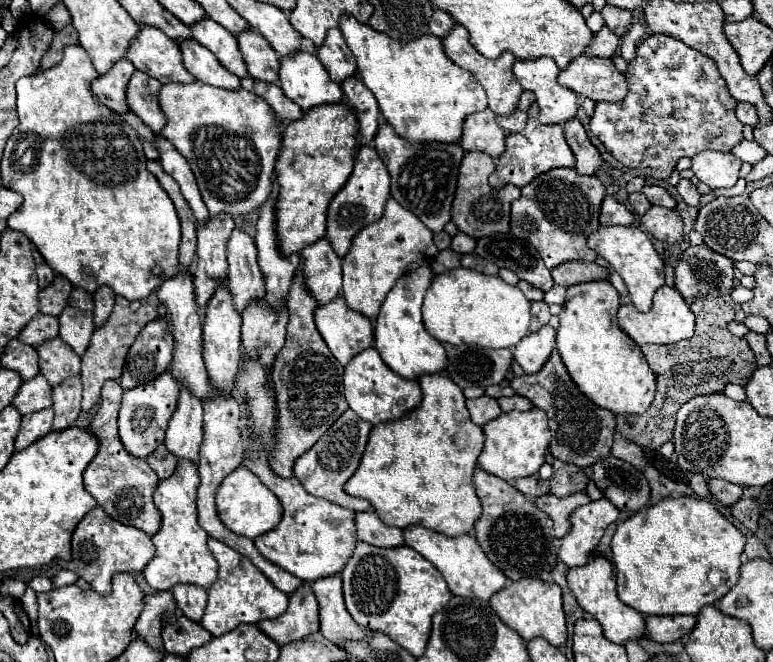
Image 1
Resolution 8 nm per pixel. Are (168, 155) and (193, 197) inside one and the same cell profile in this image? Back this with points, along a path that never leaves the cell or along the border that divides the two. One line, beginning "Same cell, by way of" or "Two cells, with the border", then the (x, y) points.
Same cell, by way of (180, 172)

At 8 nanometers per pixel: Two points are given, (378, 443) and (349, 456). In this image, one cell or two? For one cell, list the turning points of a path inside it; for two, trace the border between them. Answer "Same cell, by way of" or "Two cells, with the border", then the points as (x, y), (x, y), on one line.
Two cells, with the border (373, 426), (359, 467), (344, 485), (344, 491), (348, 495), (366, 499), (372, 505), (373, 510)

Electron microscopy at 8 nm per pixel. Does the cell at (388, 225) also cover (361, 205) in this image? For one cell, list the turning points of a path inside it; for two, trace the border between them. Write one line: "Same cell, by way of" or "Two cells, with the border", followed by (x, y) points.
Two cells, with the border (342, 258), (348, 254), (354, 237), (364, 227), (382, 218), (386, 203), (391, 198)

